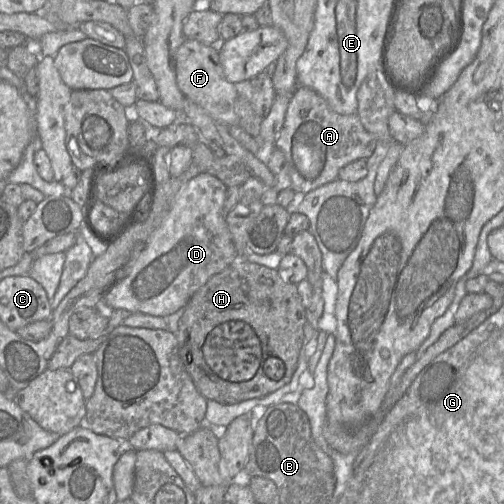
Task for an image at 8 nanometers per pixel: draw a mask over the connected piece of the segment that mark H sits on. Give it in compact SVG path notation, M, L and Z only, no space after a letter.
M238 259L191 297L176 337L184 368L206 400L234 405L263 398L290 382L307 323L297 285L271 269Z

